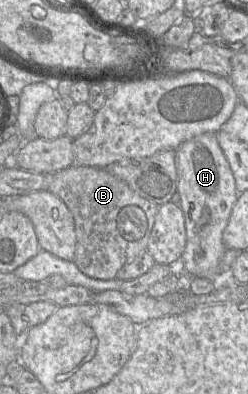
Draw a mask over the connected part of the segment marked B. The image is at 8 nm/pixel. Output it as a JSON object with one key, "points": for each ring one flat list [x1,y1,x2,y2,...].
{"points":[[71,165,47,176,46,189,57,195,71,211,75,222,74,263,89,277,113,279,118,271,147,250,160,205,134,192,126,182,104,168]]}

